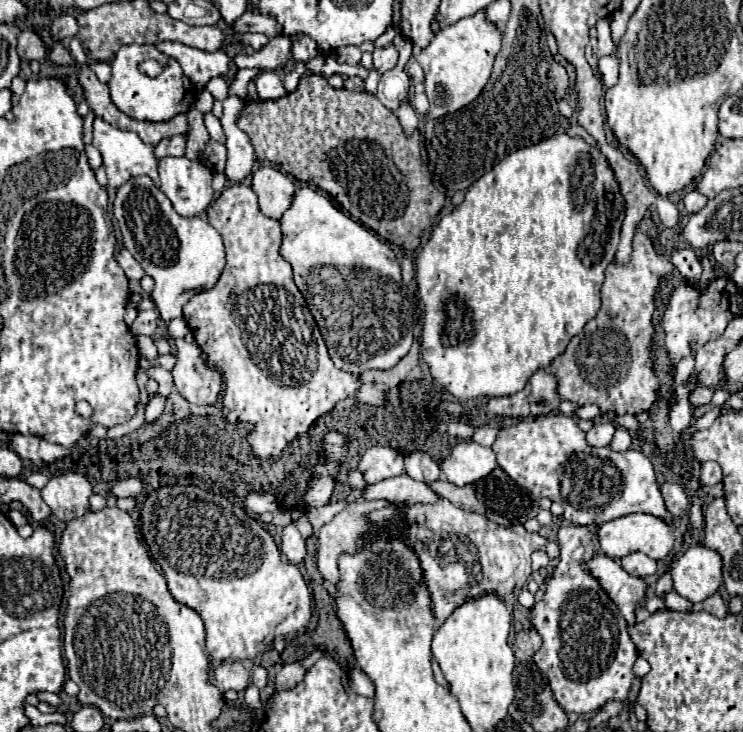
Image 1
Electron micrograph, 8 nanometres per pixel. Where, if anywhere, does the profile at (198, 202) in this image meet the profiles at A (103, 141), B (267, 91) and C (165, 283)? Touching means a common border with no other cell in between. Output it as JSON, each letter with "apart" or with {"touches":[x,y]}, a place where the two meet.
{"A":{"touches":[157,171]},"B":"apart","C":{"touches":[173,206]}}

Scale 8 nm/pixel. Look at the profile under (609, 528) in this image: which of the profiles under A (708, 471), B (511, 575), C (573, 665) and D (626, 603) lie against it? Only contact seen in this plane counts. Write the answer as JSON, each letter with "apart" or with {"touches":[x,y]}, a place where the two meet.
{"A":"apart","B":"apart","C":{"touches":[595,541]},"D":{"touches":[608,555]}}

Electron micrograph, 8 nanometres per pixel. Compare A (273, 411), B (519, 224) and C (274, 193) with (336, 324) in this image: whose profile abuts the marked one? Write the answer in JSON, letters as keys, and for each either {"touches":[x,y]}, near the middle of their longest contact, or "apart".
{"A":{"touches":[309,308]},"B":{"touches":[419,304]},"C":{"touches":[289,205]}}

